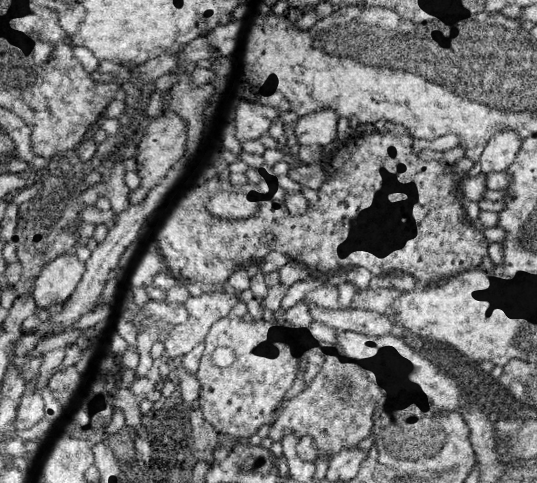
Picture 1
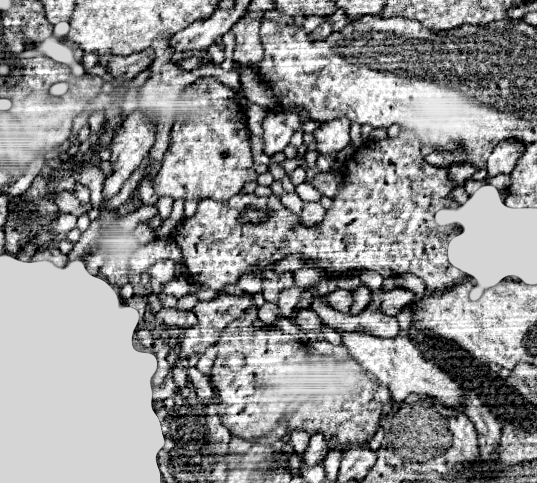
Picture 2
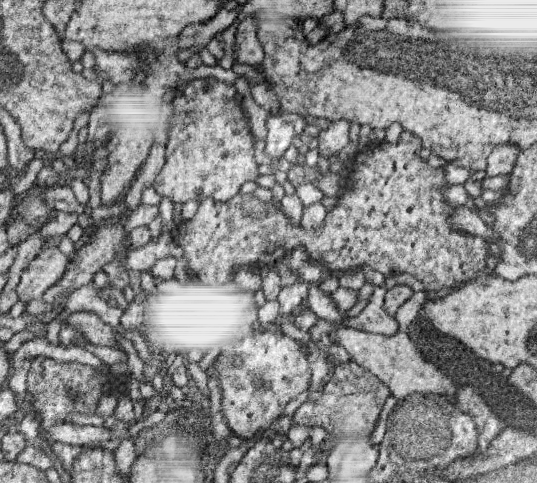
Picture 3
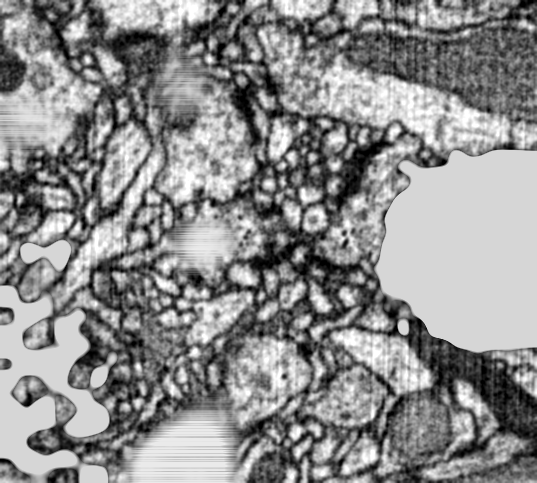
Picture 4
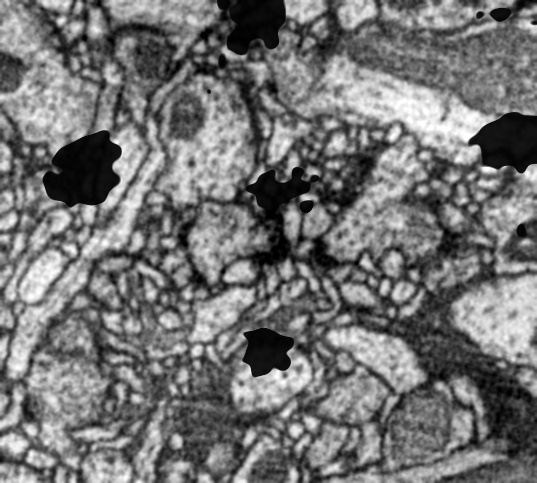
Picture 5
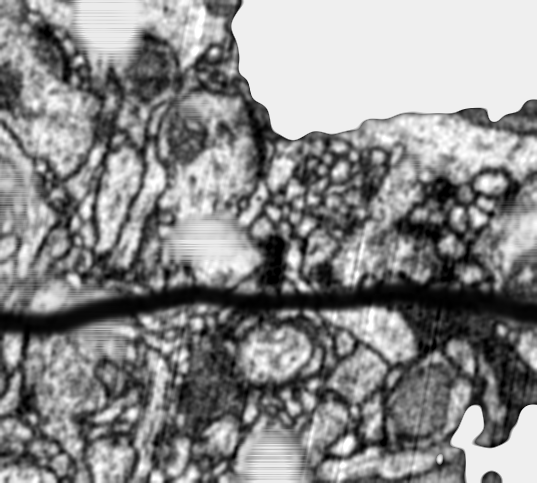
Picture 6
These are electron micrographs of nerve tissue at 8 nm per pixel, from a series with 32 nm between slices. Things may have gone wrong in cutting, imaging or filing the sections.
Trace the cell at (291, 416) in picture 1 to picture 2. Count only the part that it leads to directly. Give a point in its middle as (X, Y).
(347, 410)

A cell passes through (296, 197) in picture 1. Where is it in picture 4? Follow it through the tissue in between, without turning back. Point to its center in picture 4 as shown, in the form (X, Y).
(315, 219)

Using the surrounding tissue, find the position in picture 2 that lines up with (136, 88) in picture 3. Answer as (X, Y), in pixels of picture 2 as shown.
(136, 88)

